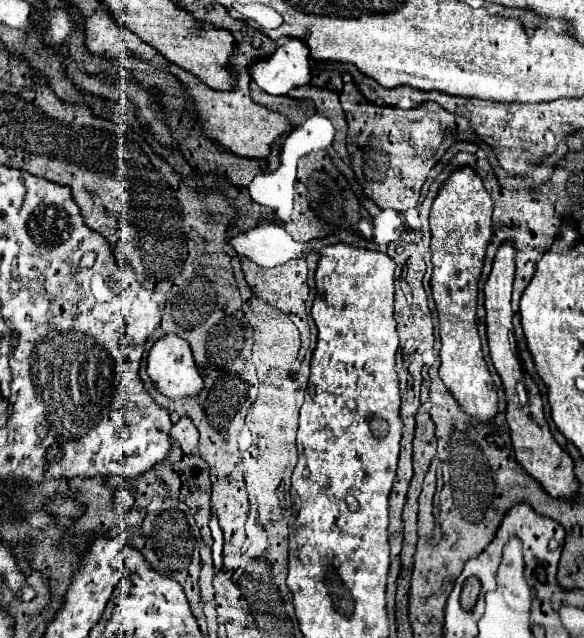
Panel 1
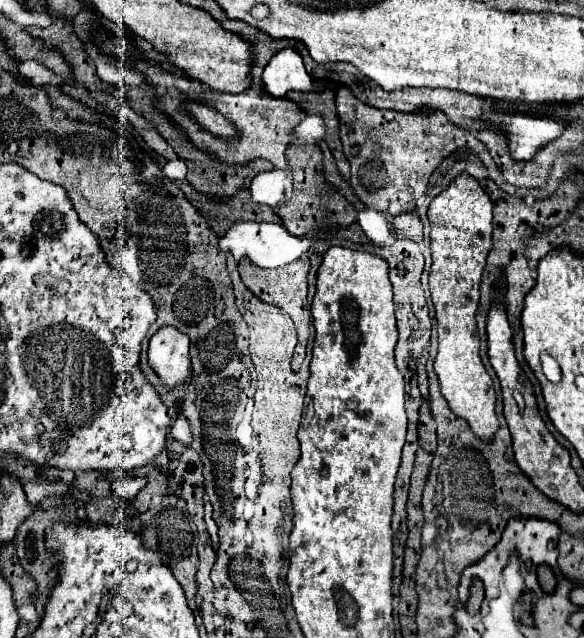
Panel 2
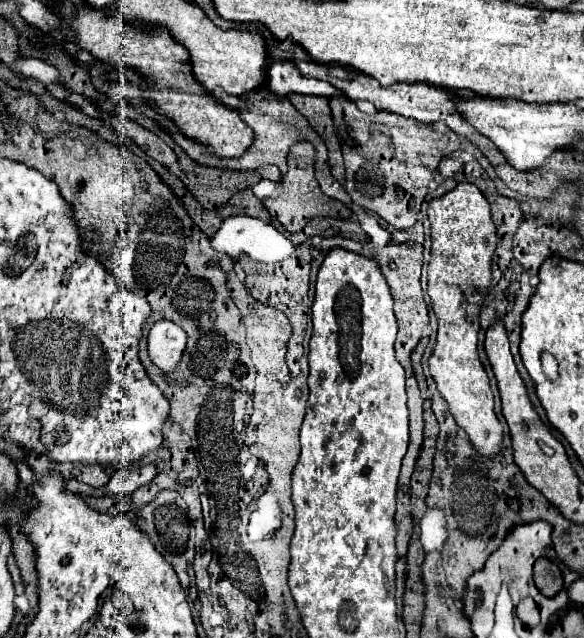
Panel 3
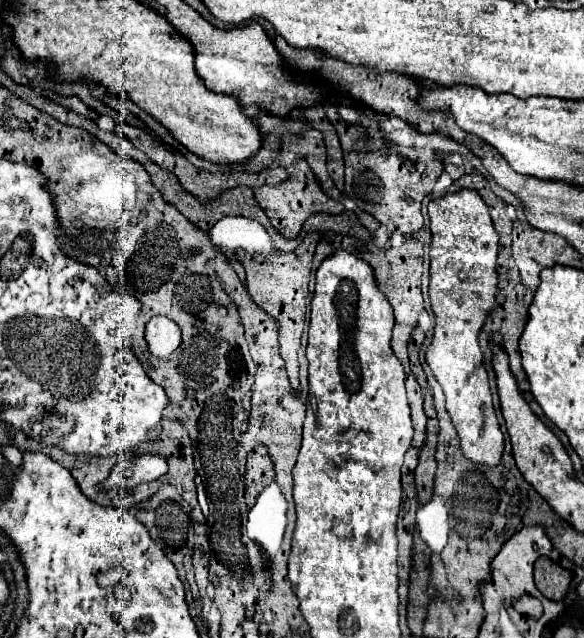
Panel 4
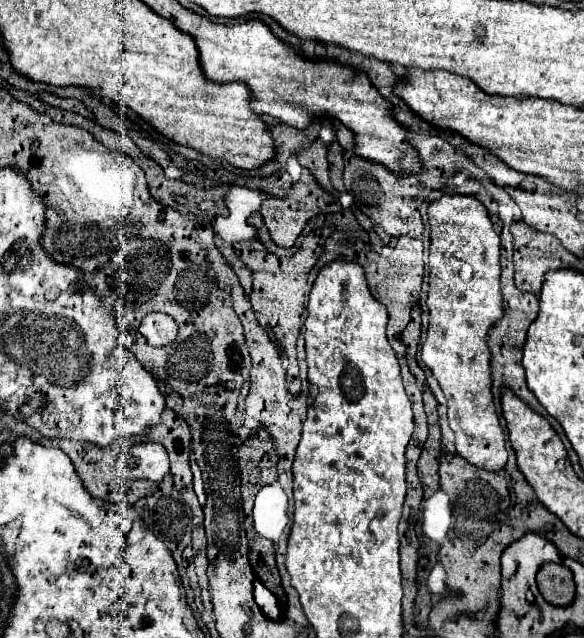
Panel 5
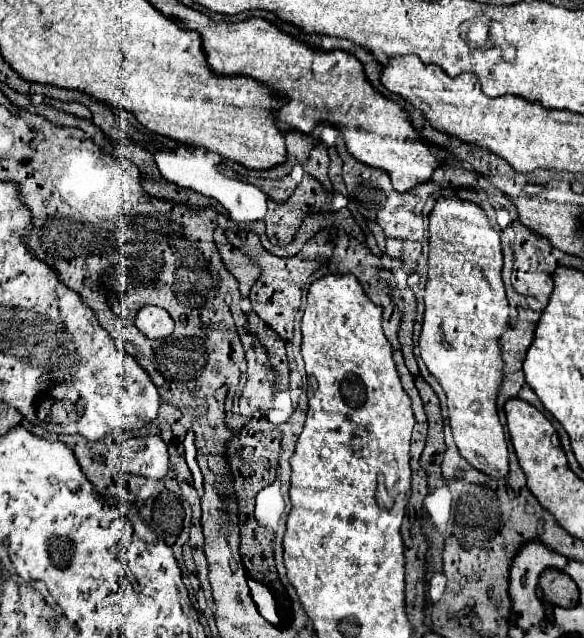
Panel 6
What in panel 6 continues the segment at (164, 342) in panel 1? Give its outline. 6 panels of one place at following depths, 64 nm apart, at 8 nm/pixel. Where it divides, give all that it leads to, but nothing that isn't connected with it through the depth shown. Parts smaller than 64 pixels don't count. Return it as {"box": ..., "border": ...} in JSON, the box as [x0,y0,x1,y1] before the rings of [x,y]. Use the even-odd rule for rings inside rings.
{"box":[134,306,174,340],"border":[[[142,306],[136,312],[134,318],[134,326],[148,338],[158,340],[158,338],[166,338],[172,334],[174,322],[170,318],[170,314],[160,308],[160,306]]]}

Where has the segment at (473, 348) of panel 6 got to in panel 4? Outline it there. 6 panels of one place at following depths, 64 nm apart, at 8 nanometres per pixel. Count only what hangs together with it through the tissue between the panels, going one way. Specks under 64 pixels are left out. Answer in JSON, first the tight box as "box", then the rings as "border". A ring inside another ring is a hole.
{"box":[424,190,504,466],"border":[[[458,190],[430,200],[428,216],[432,230],[430,306],[436,320],[424,360],[444,390],[446,410],[460,436],[462,454],[474,464],[498,466],[504,452],[504,434],[494,414],[484,354],[478,346],[478,334],[496,306],[498,232],[476,190]]]}

